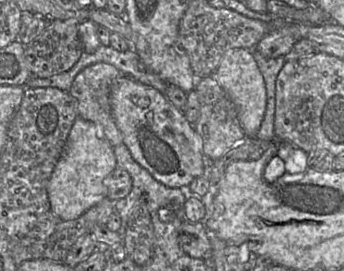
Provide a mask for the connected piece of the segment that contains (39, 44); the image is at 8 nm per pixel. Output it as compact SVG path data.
M74 19L55 20L30 44L25 46L28 68L34 77L49 78L70 70L84 52L78 31L79 22Z

